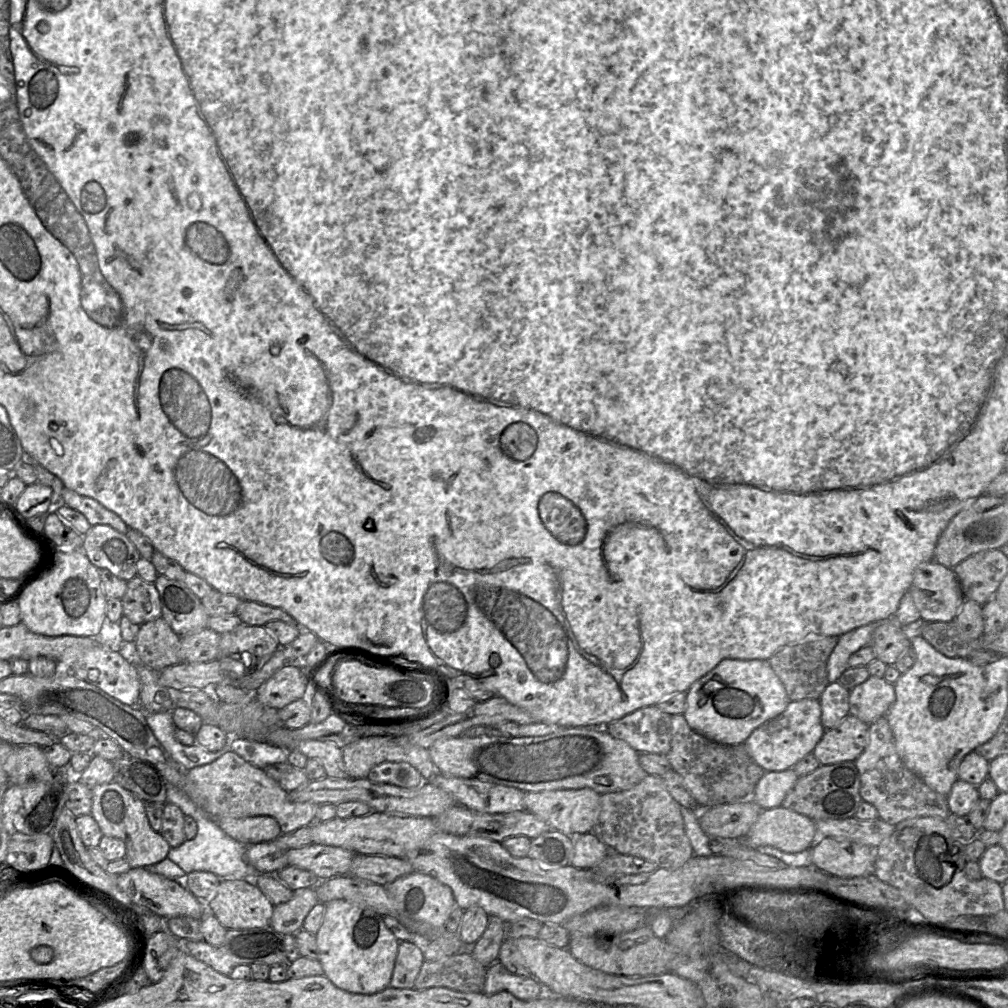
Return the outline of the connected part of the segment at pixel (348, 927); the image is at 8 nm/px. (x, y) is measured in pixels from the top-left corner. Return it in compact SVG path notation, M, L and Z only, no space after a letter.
M333 900L324 906L323 921L315 935L323 975L337 988L353 994L370 995L389 987L399 941L385 926L383 916L346 900Z

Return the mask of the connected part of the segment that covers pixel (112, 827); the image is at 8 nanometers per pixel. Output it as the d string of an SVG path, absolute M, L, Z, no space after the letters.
M114 781L107 784L96 785L92 787L91 790L91 816L93 816L93 818L97 821L103 835L120 839L125 843L125 858L131 864L131 868L150 867L161 862L167 857L171 846L164 839L160 832L154 831L150 826L145 810L144 801Z

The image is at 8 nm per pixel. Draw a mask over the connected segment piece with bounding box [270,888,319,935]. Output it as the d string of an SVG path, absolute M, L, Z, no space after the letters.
M314 888L297 890L288 902L274 906L270 926L282 935L295 935L317 903L319 901Z

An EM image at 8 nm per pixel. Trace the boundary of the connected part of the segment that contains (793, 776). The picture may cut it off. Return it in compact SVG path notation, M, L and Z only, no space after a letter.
M791 768L784 771L766 772L749 799L762 809L780 807L798 778L798 774Z

